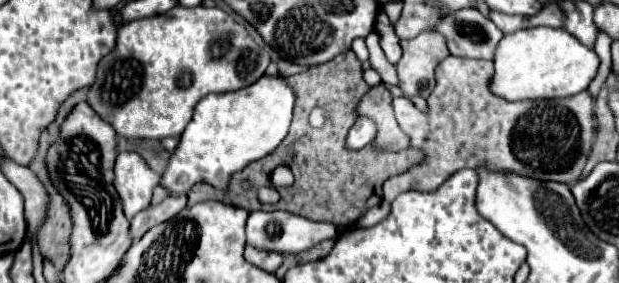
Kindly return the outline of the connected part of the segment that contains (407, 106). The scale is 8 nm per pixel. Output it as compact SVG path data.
M448 56L436 68L436 88L428 98L426 112L420 112L410 100L394 98L400 128L410 136L412 146L426 154L426 160L402 176L386 180L386 202L392 202L408 190L434 192L462 168L514 172L542 182L564 182L568 186L580 178L598 130L592 94L584 90L568 98L508 102L490 92L492 76L494 64L488 60Z

